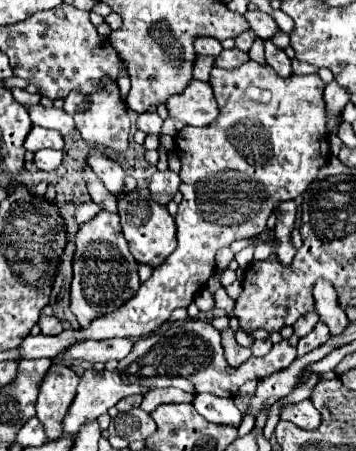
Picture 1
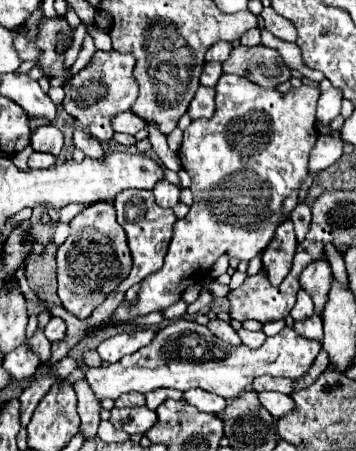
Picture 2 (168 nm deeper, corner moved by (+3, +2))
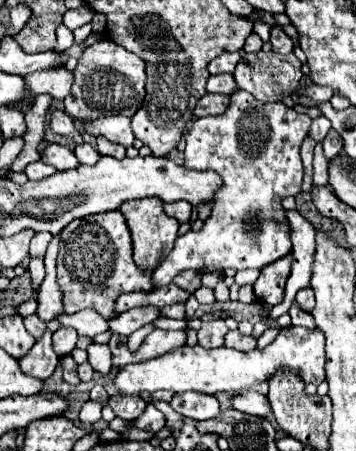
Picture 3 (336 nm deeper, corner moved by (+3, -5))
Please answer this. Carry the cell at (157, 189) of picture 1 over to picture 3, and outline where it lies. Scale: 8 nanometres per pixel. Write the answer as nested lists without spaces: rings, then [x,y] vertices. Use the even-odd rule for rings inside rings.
[[[176,201],[176,203],[166,203],[164,211],[172,215],[179,223],[189,222],[191,219],[192,205],[188,201]]]

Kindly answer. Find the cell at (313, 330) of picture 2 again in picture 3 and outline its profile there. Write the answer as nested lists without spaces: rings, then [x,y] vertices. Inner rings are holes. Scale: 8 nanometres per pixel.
[[[296,303],[290,307],[288,313],[292,317],[292,325],[300,325],[300,327],[306,327],[306,329],[316,329],[316,323],[314,323],[312,315],[306,313],[306,311],[302,311]]]

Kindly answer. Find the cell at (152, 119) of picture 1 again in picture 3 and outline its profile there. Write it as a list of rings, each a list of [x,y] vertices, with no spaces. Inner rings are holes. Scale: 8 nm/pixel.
[[[112,115],[112,117],[88,121],[88,123],[84,123],[84,129],[94,137],[98,133],[98,135],[104,135],[108,141],[124,145],[124,147],[130,147],[134,141],[134,133],[130,129],[130,119],[124,115]]]

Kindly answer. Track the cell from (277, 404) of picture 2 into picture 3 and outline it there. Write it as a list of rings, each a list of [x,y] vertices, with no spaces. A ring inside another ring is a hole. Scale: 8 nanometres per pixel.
[[[246,391],[240,393],[232,399],[232,407],[250,415],[258,415],[258,417],[268,417],[272,413],[272,407],[268,403],[268,397],[256,391]]]

